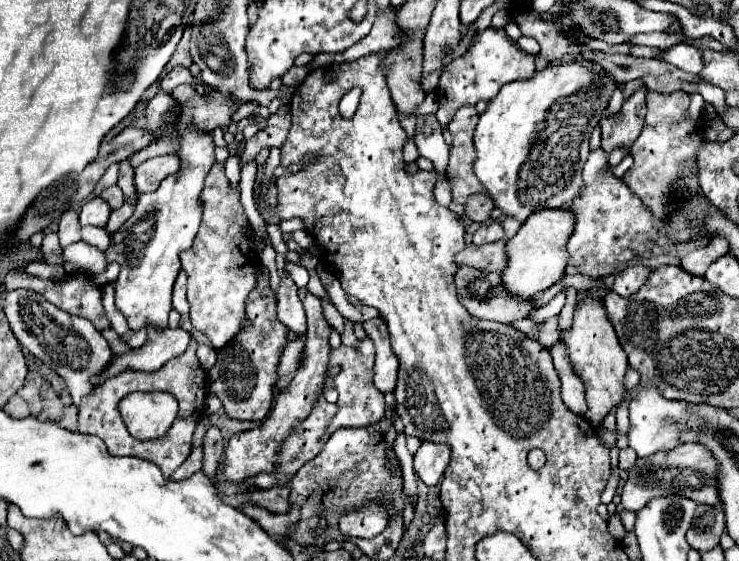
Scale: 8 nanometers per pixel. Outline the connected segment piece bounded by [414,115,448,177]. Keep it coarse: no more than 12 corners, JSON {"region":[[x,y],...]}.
{"region":[[434,115],[426,123],[434,133],[426,137],[416,129],[416,147],[434,163],[438,175],[446,175],[448,145]]}

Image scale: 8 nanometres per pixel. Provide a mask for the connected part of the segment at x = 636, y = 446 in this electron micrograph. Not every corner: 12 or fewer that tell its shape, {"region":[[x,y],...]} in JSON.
{"region":[[654,387],[630,403],[630,447],[638,457],[680,443],[690,403]]}

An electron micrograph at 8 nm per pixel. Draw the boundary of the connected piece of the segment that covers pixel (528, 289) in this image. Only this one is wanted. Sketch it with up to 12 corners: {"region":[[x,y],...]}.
{"region":[[542,209],[508,241],[504,287],[528,299],[564,277],[574,213]]}

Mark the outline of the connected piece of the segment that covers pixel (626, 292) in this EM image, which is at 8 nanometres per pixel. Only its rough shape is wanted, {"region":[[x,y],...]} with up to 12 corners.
{"region":[[626,267],[614,277],[614,293],[630,297],[642,287],[650,269]]}

